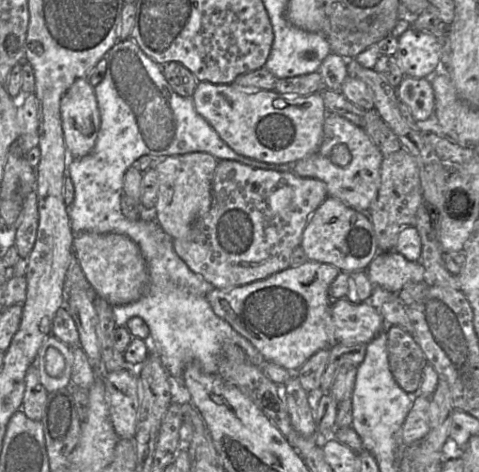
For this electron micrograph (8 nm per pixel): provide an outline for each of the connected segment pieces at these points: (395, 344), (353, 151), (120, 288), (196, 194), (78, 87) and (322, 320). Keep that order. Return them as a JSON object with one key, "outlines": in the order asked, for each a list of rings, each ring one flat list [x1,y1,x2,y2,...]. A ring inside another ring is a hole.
{"outlines":[[[389,325,388,361,390,370,399,386,409,394,418,393,426,359,422,349,403,327]],[[328,112,323,124,323,140,319,149,295,162,292,172,302,178,313,178,324,182,328,196,340,200,356,211,367,213,377,198,383,159,381,151,362,128,335,113],[339,144,345,145,351,155,351,161,345,167,336,166,330,160,332,148]],[[92,232,75,234,72,254,96,293,112,306,137,301,147,290,149,275,146,261,137,244,126,235]],[[193,152,166,157,153,167,158,177,158,194,152,216,173,240,186,236,193,223,210,209,212,180,218,162,211,154]],[[78,78,60,101,61,125,69,158,88,155,97,140,100,114,94,87]],[[308,260,262,280,230,289,214,288,206,299,214,313,249,340,265,361,295,372,317,351,336,343,328,289,339,273,333,265]]]}

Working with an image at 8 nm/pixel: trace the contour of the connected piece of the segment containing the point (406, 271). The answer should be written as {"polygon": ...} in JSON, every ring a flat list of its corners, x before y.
{"polygon":[[396,251,379,252,368,265,367,275,375,288,397,293,408,283,424,281,425,268]]}

